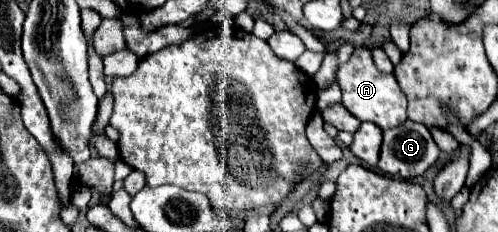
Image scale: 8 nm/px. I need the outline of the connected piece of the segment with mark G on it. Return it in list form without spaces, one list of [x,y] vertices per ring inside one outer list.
[[[404,121],[394,129],[384,131],[378,167],[382,173],[400,179],[422,175],[438,159],[438,145],[430,131],[412,121]]]

